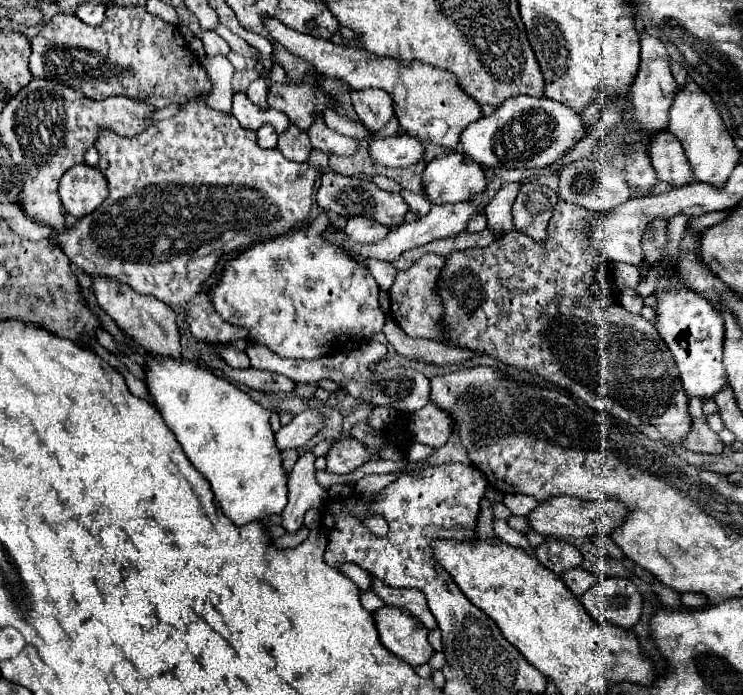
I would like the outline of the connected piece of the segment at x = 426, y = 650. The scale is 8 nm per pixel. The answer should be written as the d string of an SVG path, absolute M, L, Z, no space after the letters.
M382 606L374 614L380 642L410 666L426 664L434 648L428 642L426 626L400 608Z

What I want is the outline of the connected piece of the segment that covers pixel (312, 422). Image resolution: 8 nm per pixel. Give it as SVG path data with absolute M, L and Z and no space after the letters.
M306 410L292 418L290 424L276 432L276 448L286 450L292 446L306 446L310 438L322 428L322 416L316 410Z

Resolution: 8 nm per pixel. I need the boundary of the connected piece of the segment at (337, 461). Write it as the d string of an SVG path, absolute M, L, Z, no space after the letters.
M354 438L350 440L336 440L330 452L326 454L326 472L330 474L348 474L368 462L370 458L376 458L374 452L364 448Z

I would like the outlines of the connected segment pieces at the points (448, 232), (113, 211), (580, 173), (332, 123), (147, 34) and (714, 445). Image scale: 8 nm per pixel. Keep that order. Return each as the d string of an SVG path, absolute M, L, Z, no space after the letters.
M466 200L466 202L458 202L458 204L446 204L446 206L432 206L432 210L424 216L424 218L418 218L414 222L404 222L400 224L398 228L392 228L390 234L376 242L376 244L356 244L352 242L344 232L330 232L326 230L326 238L338 246L342 246L354 260L362 262L364 258L378 258L378 260L386 260L386 262L392 262L394 258L398 258L402 252L410 250L410 248L418 248L418 246L424 246L432 240L438 240L438 238L452 238L452 236L458 236L462 230L466 230L466 224L468 220L478 214L478 206L472 202L472 200Z
M198 100L196 108L196 114L194 114L194 104L186 104L182 108L182 112L178 113L176 118L168 118L168 120L160 120L160 122L154 122L152 124L152 130L148 130L148 134L140 134L136 138L122 138L118 136L114 130L98 130L98 138L96 138L96 144L94 148L98 150L100 158L106 158L108 160L108 170L104 172L106 180L108 180L108 188L110 188L110 194L108 198L94 210L90 212L88 216L80 218L76 226L72 226L70 230L66 230L62 236L58 236L60 240L60 248L62 252L78 266L82 268L86 274L106 274L106 276L114 276L118 282L122 284L128 284L130 288L134 288L138 294L150 294L150 296L156 296L158 300L166 302L172 306L174 312L186 312L186 322L190 326L190 332L194 334L196 340L202 340L202 342L210 342L210 344L224 344L228 340L238 340L238 338L246 338L246 332L242 328L236 328L228 322L224 322L216 312L214 312L214 306L208 298L208 294L202 294L198 296L200 288L202 288L202 282L204 280L210 280L212 282L216 280L218 276L218 260L222 256L228 256L232 252L240 252L240 250L246 250L248 246L252 246L254 242L260 242L260 240L270 240L270 238L276 238L284 232L290 232L292 228L296 226L302 226L306 216L308 216L308 210L312 206L312 192L314 192L314 184L316 184L316 176L318 172L306 164L306 162L292 162L292 160L286 160L282 156L282 152L278 152L278 148L274 150L266 150L266 148L260 148L258 146L258 138L256 138L256 132L254 130L246 130L238 124L238 120L232 116L232 114L224 114L224 112L218 112L218 110L212 110L208 108L204 102Z
M602 156L598 160L588 160L588 158L576 160L576 162L568 164L568 166L564 166L558 176L560 176L558 196L564 202L580 204L586 210L594 210L594 212L610 210L610 208L614 208L618 204L624 204L628 200L628 196L632 194L630 186L624 180L624 172L612 164L610 156Z
M326 108L324 120L326 120L326 124L328 124L332 130L336 130L336 132L340 132L340 134L346 134L346 136L352 136L352 138L370 138L370 136L372 136L372 132L370 132L366 126L362 126L362 124L358 124L358 122L352 122L352 120L348 120L348 118L344 118L344 116L338 116L338 114L334 112L334 108Z
M110 6L108 16L100 26L84 24L76 14L58 12L50 18L48 24L32 40L30 72L34 78L48 78L60 84L66 84L74 90L80 90L92 100L104 100L110 96L130 96L142 98L156 108L168 104L184 104L198 98L208 98L212 92L210 76L192 56L188 44L182 40L180 30L162 18L150 14L144 6Z
M708 416L702 418L694 418L688 436L682 440L682 446L694 452L706 452L706 454L722 454L724 444L718 438L718 434L714 430L710 430L710 426L706 424Z

